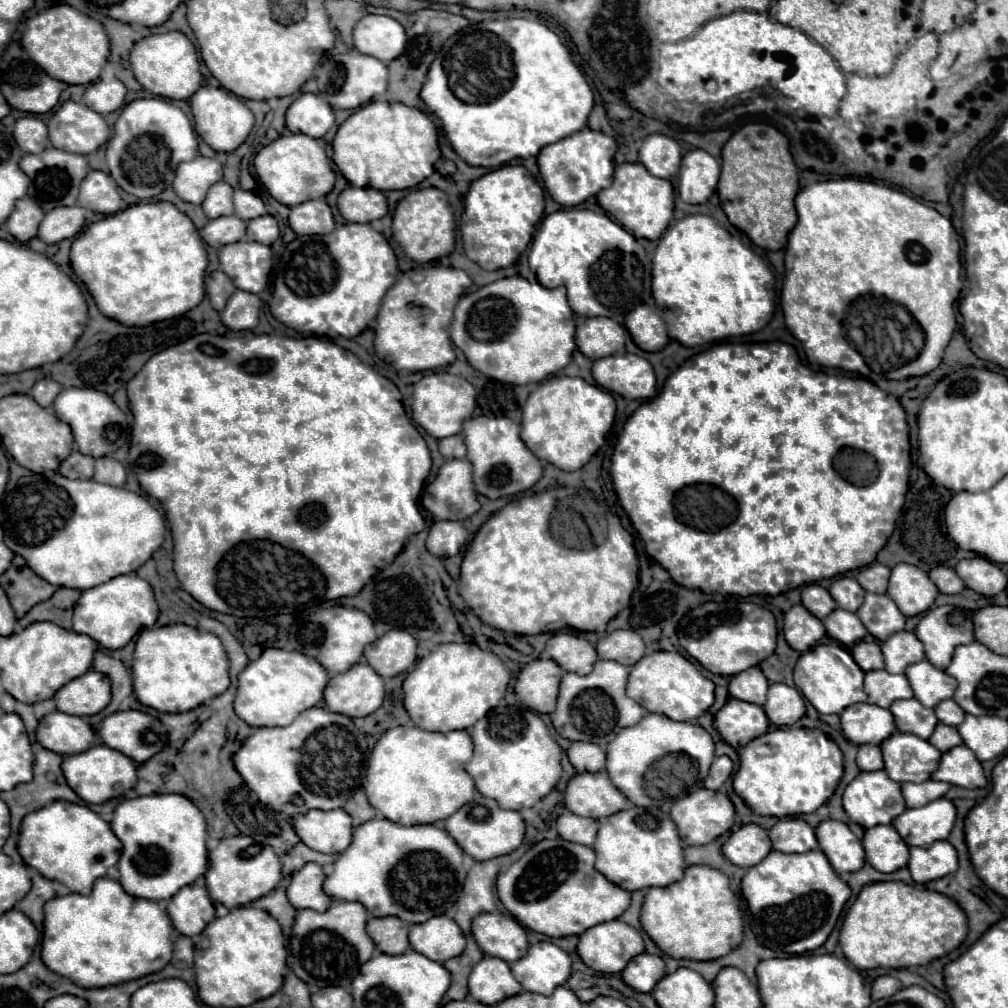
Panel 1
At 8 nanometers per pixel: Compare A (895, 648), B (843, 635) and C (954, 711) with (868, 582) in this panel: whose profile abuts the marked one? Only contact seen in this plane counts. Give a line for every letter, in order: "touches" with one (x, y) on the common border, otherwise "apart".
A: apart
B: apart
C: apart

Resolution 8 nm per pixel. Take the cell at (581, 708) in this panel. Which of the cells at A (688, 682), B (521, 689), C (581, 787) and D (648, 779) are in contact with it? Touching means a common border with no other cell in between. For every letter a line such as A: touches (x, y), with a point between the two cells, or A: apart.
A: touches (631, 697)
B: touches (557, 694)
C: apart
D: touches (624, 728)

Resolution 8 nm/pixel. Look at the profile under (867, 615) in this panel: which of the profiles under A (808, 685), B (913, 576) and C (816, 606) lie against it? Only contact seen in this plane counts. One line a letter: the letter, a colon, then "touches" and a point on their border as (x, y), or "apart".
A: apart
B: touches (895, 604)
C: apart

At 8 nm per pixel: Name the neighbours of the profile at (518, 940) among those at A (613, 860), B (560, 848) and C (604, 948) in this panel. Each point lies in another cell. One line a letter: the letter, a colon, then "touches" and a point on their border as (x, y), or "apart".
A: apart
B: touches (515, 918)
C: apart

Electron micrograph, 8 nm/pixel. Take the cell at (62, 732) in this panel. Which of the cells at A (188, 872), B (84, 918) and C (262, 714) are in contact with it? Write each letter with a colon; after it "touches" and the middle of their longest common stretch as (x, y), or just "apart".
A: apart
B: apart
C: apart

